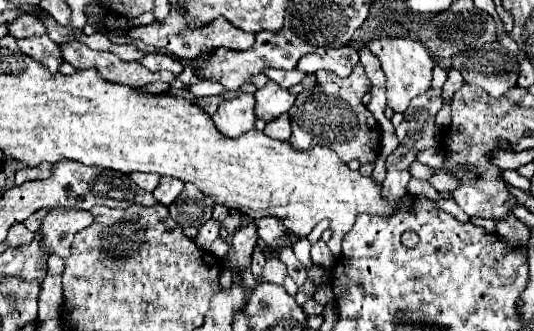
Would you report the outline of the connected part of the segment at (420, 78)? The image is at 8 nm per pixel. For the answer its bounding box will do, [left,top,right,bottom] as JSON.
[367,37,435,113]

